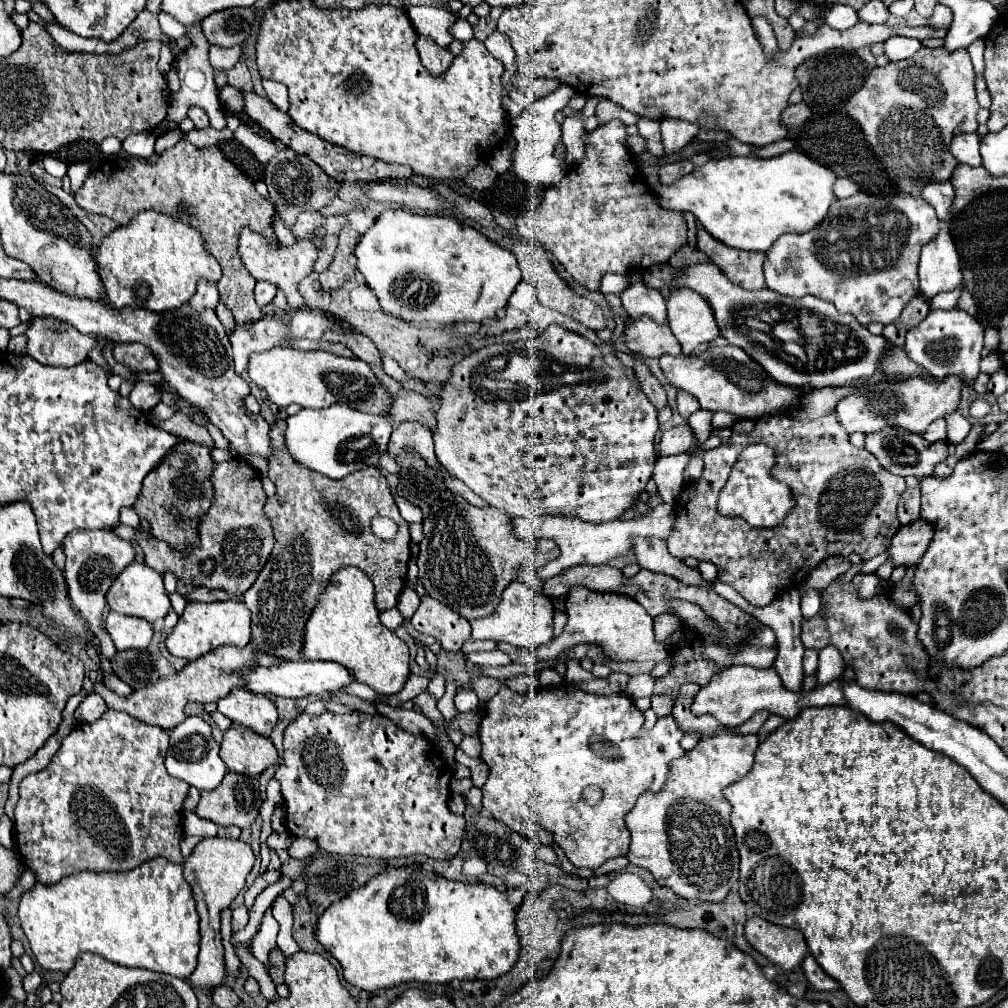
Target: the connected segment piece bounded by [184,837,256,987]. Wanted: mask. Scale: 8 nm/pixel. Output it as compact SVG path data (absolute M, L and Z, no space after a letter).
M208 837L202 839L194 853L184 859L184 879L192 887L196 899L196 909L200 915L200 955L198 967L190 977L190 985L200 987L218 987L224 983L224 959L222 959L222 941L220 941L220 915L230 907L232 899L246 885L246 877L256 863L254 851L248 843L228 837Z

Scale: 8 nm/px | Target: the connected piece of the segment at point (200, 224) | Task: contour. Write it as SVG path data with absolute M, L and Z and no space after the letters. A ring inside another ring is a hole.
M178 141L152 163L134 157L112 157L86 179L76 201L86 211L106 215L118 225L126 225L140 211L156 209L196 227L204 237L206 249L222 267L220 301L234 313L236 323L248 323L262 317L262 311L254 301L256 281L242 267L236 243L244 225L266 235L270 241L276 241L276 235L270 229L274 205L256 191L254 182L230 163L218 147L196 149L188 141Z

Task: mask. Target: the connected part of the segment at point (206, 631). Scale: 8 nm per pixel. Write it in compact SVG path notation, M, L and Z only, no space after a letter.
M216 601L216 603L188 603L178 625L166 639L166 649L174 657L194 661L208 651L222 645L246 647L250 643L250 611L240 601Z

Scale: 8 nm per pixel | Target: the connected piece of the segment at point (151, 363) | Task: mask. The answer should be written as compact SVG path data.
M130 343L130 345L114 345L112 355L118 363L126 365L132 371L156 371L158 363L152 351L140 343Z

